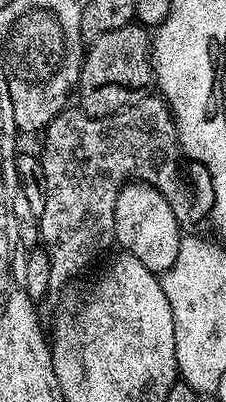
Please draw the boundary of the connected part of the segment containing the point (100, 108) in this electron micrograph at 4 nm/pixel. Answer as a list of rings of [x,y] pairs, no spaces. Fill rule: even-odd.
[[[132,23],[105,31],[86,46],[75,92],[83,113],[93,118],[107,117],[152,92],[155,71],[151,68],[151,43],[148,30],[138,23]]]

